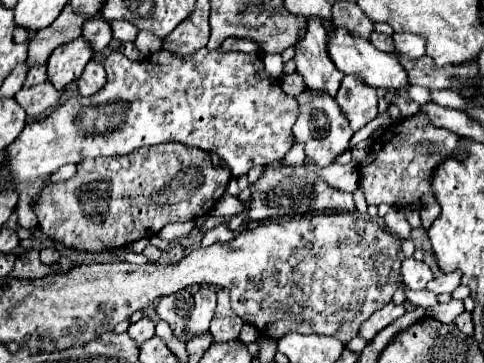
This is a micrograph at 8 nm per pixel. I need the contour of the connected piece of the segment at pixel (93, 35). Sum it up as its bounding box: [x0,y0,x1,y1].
[82,17,112,55]

